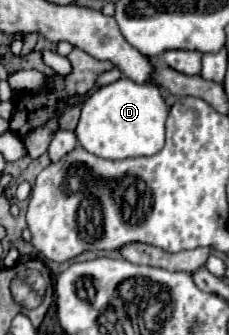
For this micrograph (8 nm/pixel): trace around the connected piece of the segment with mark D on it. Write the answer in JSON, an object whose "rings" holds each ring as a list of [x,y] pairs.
{"rings":[[[120,78],[112,84],[100,86],[86,98],[76,126],[76,136],[82,148],[100,158],[120,160],[132,156],[152,156],[162,150],[166,116],[168,106],[156,84],[138,84],[130,78]]]}

